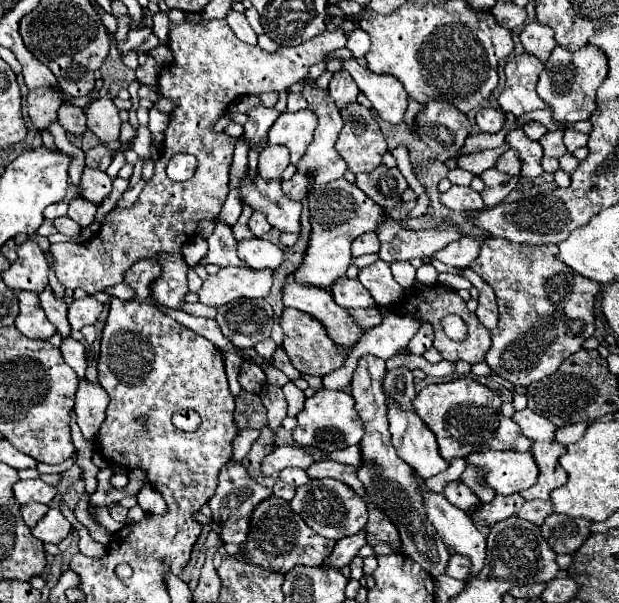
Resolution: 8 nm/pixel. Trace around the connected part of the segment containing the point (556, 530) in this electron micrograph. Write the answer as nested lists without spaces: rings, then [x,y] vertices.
[[[548,515],[542,523],[542,539],[550,543],[554,553],[568,553],[572,555],[584,539],[590,535],[590,521],[588,519],[574,519],[568,515]]]

